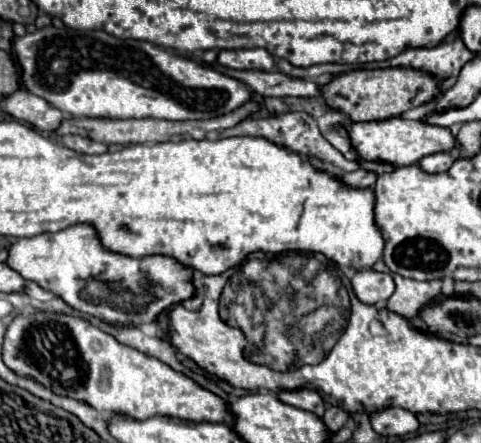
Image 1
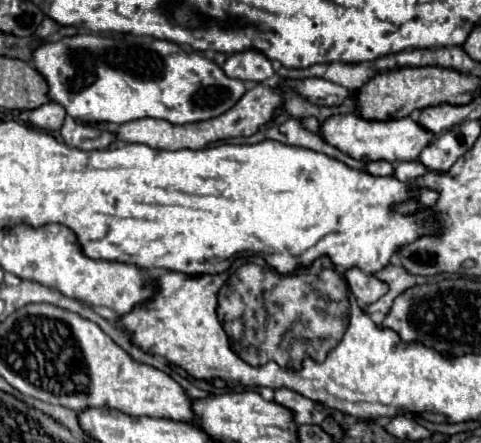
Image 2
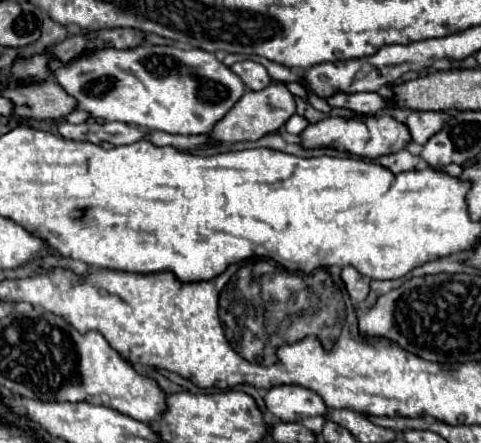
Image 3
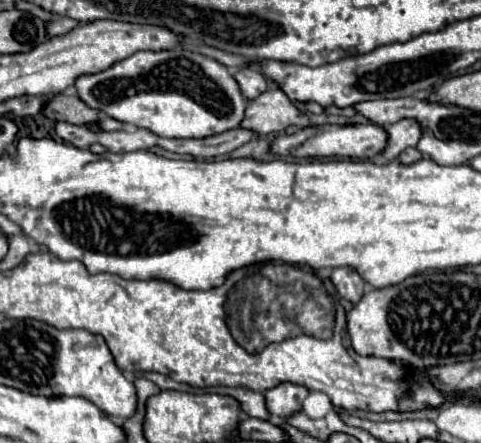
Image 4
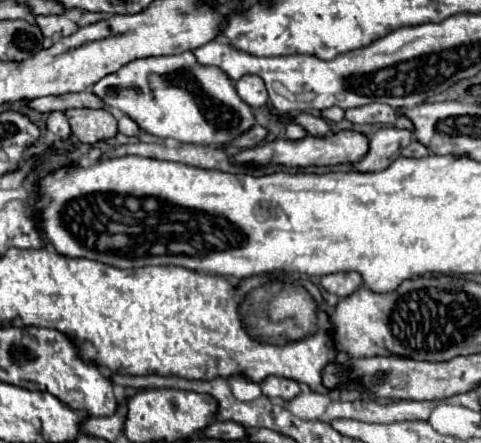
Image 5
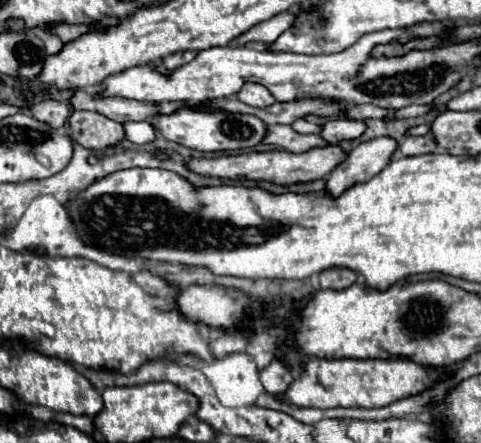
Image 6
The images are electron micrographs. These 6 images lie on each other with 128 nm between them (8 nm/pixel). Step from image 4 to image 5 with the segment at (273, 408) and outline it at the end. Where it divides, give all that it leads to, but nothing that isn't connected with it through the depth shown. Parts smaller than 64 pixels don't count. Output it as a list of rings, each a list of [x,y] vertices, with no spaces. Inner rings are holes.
[[[268,376],[260,386],[262,386],[264,396],[268,396],[268,398],[282,398],[282,400],[286,400],[286,402],[300,394],[298,382],[296,382],[296,380],[290,380],[290,378]]]

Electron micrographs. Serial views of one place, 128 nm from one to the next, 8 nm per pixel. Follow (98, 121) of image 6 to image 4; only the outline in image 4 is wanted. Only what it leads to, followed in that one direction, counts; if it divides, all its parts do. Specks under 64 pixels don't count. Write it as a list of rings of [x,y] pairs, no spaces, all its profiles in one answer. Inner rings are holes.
[[[68,94],[52,96],[42,114],[50,120],[64,120],[78,126],[94,126],[100,120],[100,112],[96,112],[96,108],[88,108],[88,104],[84,104],[78,96]]]

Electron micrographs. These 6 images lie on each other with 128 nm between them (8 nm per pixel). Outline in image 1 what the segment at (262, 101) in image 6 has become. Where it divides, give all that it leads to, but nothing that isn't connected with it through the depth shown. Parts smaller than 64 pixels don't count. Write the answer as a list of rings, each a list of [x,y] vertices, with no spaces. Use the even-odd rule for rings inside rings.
[[[242,48],[242,50],[220,50],[218,64],[232,70],[274,70],[274,58],[264,48]]]

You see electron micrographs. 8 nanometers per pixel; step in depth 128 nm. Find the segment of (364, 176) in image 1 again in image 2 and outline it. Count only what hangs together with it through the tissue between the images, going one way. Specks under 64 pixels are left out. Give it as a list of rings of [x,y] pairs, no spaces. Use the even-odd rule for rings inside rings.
[[[376,160],[376,162],[370,162],[366,166],[366,172],[374,174],[374,176],[392,176],[394,174],[394,166],[386,160]]]

